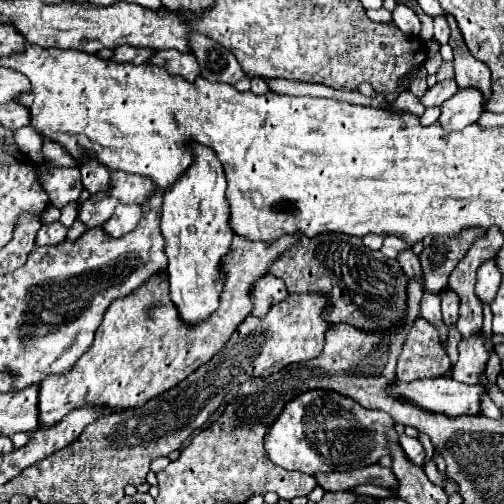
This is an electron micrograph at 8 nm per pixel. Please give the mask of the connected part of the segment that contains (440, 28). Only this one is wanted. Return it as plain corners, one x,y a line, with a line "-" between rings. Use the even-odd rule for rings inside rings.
438,15
438,17
432,17
434,19
434,37
440,45
448,43
448,37
450,37
450,29
448,29
448,23
446,23
446,17
444,15

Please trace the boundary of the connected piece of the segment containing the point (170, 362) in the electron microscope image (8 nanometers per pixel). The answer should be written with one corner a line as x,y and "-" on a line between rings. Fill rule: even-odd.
300,233
284,235
271,242
250,241
234,235
232,247
222,259
224,291
220,307
200,323
184,323
168,297
168,279
164,271
154,273
146,283
130,295
116,299
106,309
100,329
96,331
92,349
76,361
68,373
46,377
40,383
40,421
42,427
58,423
66,413
80,405
106,405
114,411
144,405
148,399
168,391
204,365
216,351
224,347
240,321
252,313
252,289
262,279
280,253
292,249
300,241

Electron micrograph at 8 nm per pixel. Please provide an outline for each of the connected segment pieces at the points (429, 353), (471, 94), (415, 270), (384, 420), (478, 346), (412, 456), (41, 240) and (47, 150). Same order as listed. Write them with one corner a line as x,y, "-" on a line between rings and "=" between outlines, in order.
418,319
404,349
400,353
396,377
398,381
416,381
424,377
440,377
450,371
450,359
442,347
436,325
426,319
=
458,89
440,109
440,123
446,129
460,131
478,121
480,113
484,111
484,95
478,89
=
410,249
400,251
398,263
408,277
420,277
420,261
418,261
418,255
414,255
414,251
410,251
=
318,389
298,395
284,407
284,413
280,413
268,431
266,453
282,469
316,475
378,463
382,455
388,455
388,441
398,441
394,421
388,413
366,409
336,391
=
476,333
470,339
462,339
458,351
460,359
454,365
452,379
460,383
478,383
480,369
484,369
488,361
488,349
484,347
482,333
=
402,435
400,437
400,447
404,449
404,453
408,455
408,459
416,465
422,465
424,459
426,459
426,453
424,453
424,447
422,443
416,439
416,437
408,437
408,435
=
60,221
46,223
38,231
36,245
58,245
60,241
66,239
66,231
68,231
68,227
64,227
=
42,137
42,155
44,155
44,161
54,167
74,167
76,165
76,159
72,159
72,155
62,145
48,141
46,137

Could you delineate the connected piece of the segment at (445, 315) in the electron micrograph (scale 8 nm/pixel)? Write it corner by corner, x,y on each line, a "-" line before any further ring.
444,289
440,293
440,299
442,299
442,319
444,319
444,323
446,325
456,323
456,319
458,319
458,303
460,303
456,293
452,289

